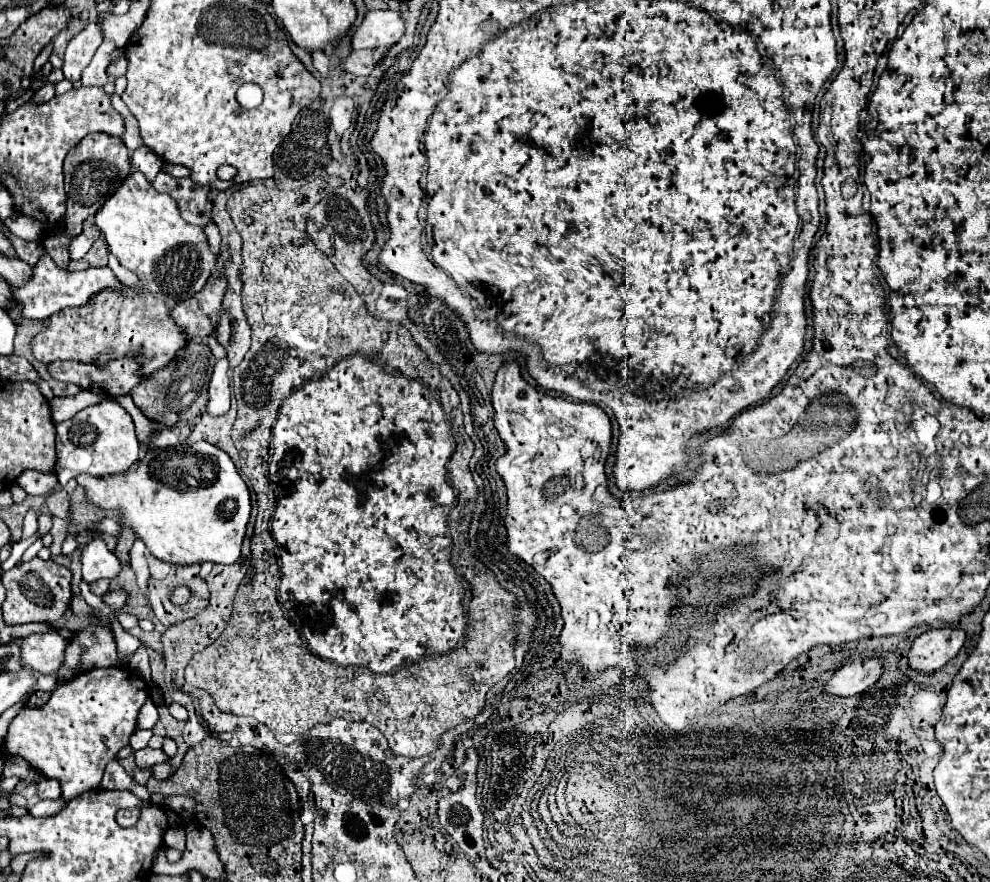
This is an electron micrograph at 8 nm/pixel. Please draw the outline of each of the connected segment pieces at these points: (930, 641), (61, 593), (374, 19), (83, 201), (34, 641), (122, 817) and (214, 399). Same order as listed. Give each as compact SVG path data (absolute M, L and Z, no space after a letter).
M959 627L927 629L913 641L909 651L909 665L923 673L935 673L959 653L965 637L967 633Z
M39 557L3 573L1 583L7 589L7 599L3 603L3 621L7 625L23 625L31 621L43 621L43 623L61 621L73 599L71 577L73 573L65 565L57 565L51 559L43 561Z
M369 11L351 35L353 49L391 49L405 35L405 21L395 11Z
M91 133L81 139L65 157L63 173L65 173L65 193L67 193L67 215L65 215L65 233L79 235L81 223L97 213L101 205L117 191L117 185L125 181L131 173L129 151L123 139L107 135L107 133Z
M59 633L29 635L21 645L23 663L31 665L43 675L57 675L61 669L61 657L65 657L65 639Z
M137 807L132 809L119 810L116 814L116 821L122 827L132 827L137 822L139 815L140 808Z
M217 359L215 363L215 371L209 383L209 403L207 403L207 413L213 415L223 415L225 411L229 411L229 397L231 397L231 389L229 389L229 377L227 377L227 369L229 369L229 359Z

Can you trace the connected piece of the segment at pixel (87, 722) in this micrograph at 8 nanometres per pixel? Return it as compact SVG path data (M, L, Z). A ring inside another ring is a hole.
M109 667L109 669L91 669L85 671L67 683L59 685L51 699L43 707L25 707L11 721L9 733L1 745L1 753L5 755L21 755L33 769L43 773L45 777L57 779L61 783L63 801L71 801L89 789L97 789L105 765L115 759L121 747L129 745L129 737L135 731L137 713L147 701L145 681L137 677L129 669Z

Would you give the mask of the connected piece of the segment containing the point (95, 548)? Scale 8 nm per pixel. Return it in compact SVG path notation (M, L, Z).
M103 539L91 541L81 551L81 563L83 563L83 579L85 583L95 583L99 579L115 579L121 573L119 559L109 551Z

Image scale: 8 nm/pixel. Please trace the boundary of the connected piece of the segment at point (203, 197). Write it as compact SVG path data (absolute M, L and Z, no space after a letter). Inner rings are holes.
M159 173L153 181L159 193L171 195L181 211L181 217L193 225L205 227L211 223L211 187L197 185L191 179L175 179L167 173Z

